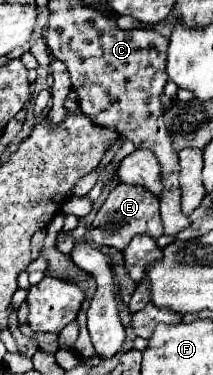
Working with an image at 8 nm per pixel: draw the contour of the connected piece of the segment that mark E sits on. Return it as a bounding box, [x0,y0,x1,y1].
[90,184,164,250]

